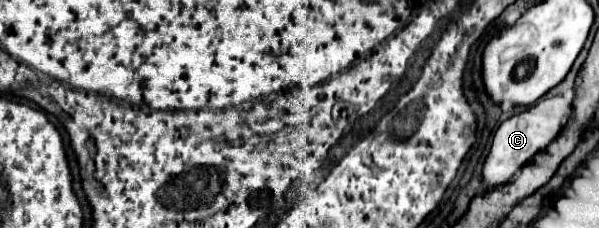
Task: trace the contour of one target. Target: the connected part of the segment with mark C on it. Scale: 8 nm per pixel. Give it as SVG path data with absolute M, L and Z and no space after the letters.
M554 96L554 98L540 98L534 106L528 106L526 110L514 114L512 118L504 120L496 134L494 134L494 142L490 148L490 154L484 162L484 188L492 188L496 184L504 184L506 180L510 180L526 162L532 160L534 154L538 154L540 150L544 150L562 130L564 120L570 112L570 102L564 96Z

